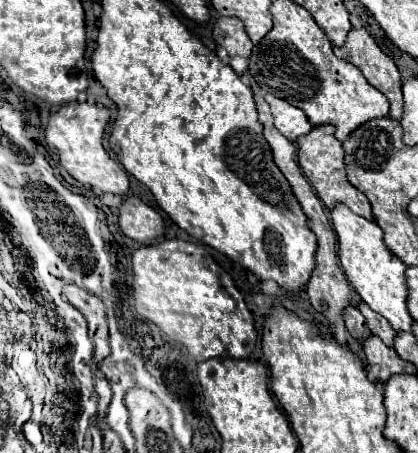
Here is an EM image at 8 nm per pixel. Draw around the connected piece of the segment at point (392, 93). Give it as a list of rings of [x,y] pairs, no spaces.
[[[350,29],[346,43],[334,47],[334,53],[350,63],[354,63],[366,81],[386,95],[390,101],[390,117],[400,121],[402,113],[402,93],[400,93],[400,73],[392,61],[376,43],[376,39],[366,29]]]

